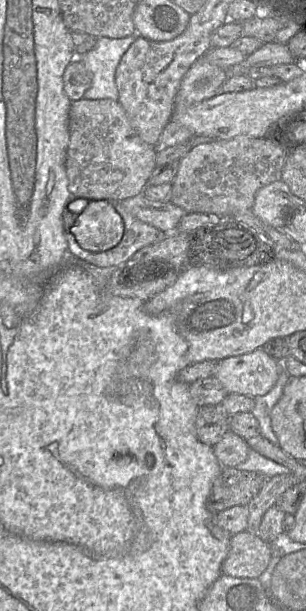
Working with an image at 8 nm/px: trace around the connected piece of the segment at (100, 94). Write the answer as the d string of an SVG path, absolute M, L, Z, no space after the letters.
M134 33L123 38L97 37L97 42L90 51L84 55L77 55L77 57L82 57L82 60L92 73L91 85L85 91L83 98L111 99L118 101L119 94L115 83L115 71L122 56L135 41L137 36L139 35Z

